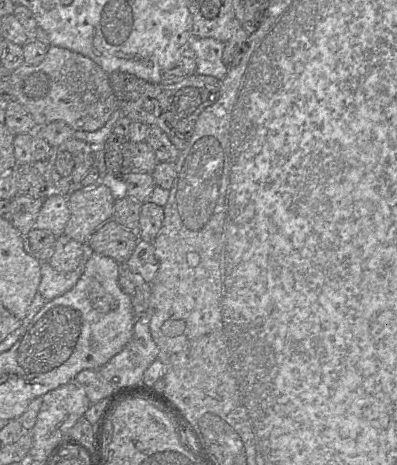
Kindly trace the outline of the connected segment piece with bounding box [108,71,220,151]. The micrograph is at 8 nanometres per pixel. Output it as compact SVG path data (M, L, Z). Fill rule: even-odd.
M122 71L108 74L108 78L121 115L132 122L159 127L179 151L190 141L201 112L216 101L220 91L220 80L196 73L173 84L150 83Z

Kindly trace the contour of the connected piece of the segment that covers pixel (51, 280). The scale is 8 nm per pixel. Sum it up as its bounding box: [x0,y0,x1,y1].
[38,244,94,301]

